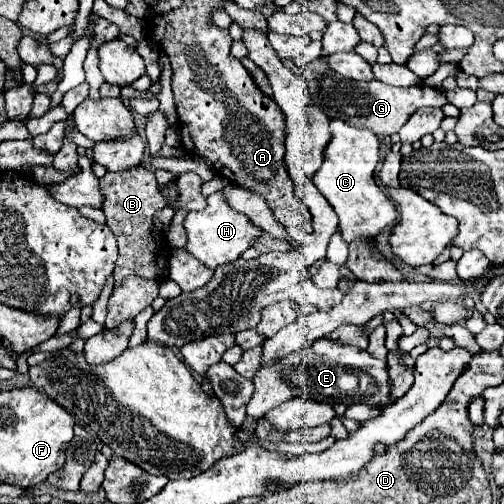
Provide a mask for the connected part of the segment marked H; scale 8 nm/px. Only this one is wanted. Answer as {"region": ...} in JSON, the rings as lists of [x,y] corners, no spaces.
{"region":[[[220,191],[212,193],[208,197],[208,207],[206,209],[202,209],[202,211],[190,211],[186,215],[184,227],[186,227],[186,233],[188,233],[186,249],[196,259],[200,259],[206,267],[210,267],[210,269],[216,269],[222,263],[236,261],[262,235],[262,229],[256,227],[244,213],[234,211],[226,203],[226,199],[224,199],[224,195]]]}

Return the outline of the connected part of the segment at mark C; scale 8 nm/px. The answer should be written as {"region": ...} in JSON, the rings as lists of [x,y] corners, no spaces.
{"region":[[[338,119],[330,121],[330,141],[324,149],[322,167],[314,173],[312,183],[336,211],[346,243],[354,239],[374,239],[378,233],[394,227],[396,223],[398,213],[394,203],[380,191],[374,181],[374,169],[378,161],[378,137],[372,131],[352,127]]]}

